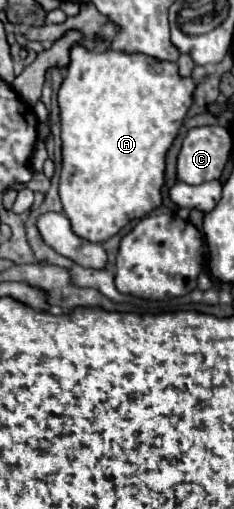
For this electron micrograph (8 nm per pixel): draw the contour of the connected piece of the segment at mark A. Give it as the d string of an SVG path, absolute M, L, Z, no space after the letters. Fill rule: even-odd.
M82 43L72 45L70 63L58 91L64 157L60 173L60 199L64 215L70 219L78 237L104 243L132 219L146 217L162 203L160 189L164 185L164 157L192 103L194 87L196 83L190 77L182 79L178 75L176 63L114 49L94 53L94 47L86 47Z

